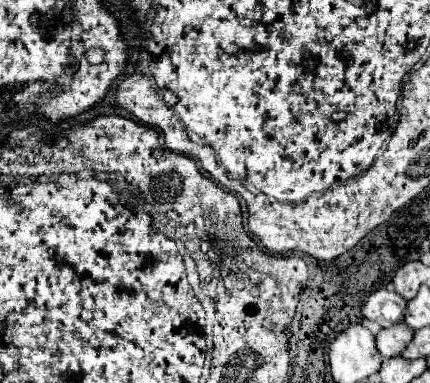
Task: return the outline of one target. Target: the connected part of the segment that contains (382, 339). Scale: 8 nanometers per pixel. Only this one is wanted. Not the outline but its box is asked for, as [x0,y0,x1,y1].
[377,324,413,358]

